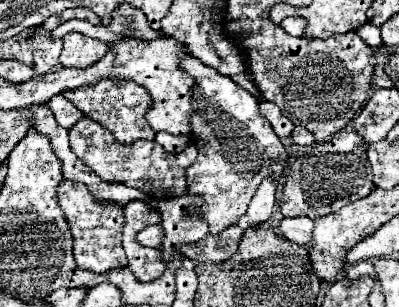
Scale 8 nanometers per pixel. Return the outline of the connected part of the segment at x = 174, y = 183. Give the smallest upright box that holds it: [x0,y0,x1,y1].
[68,116,198,200]

